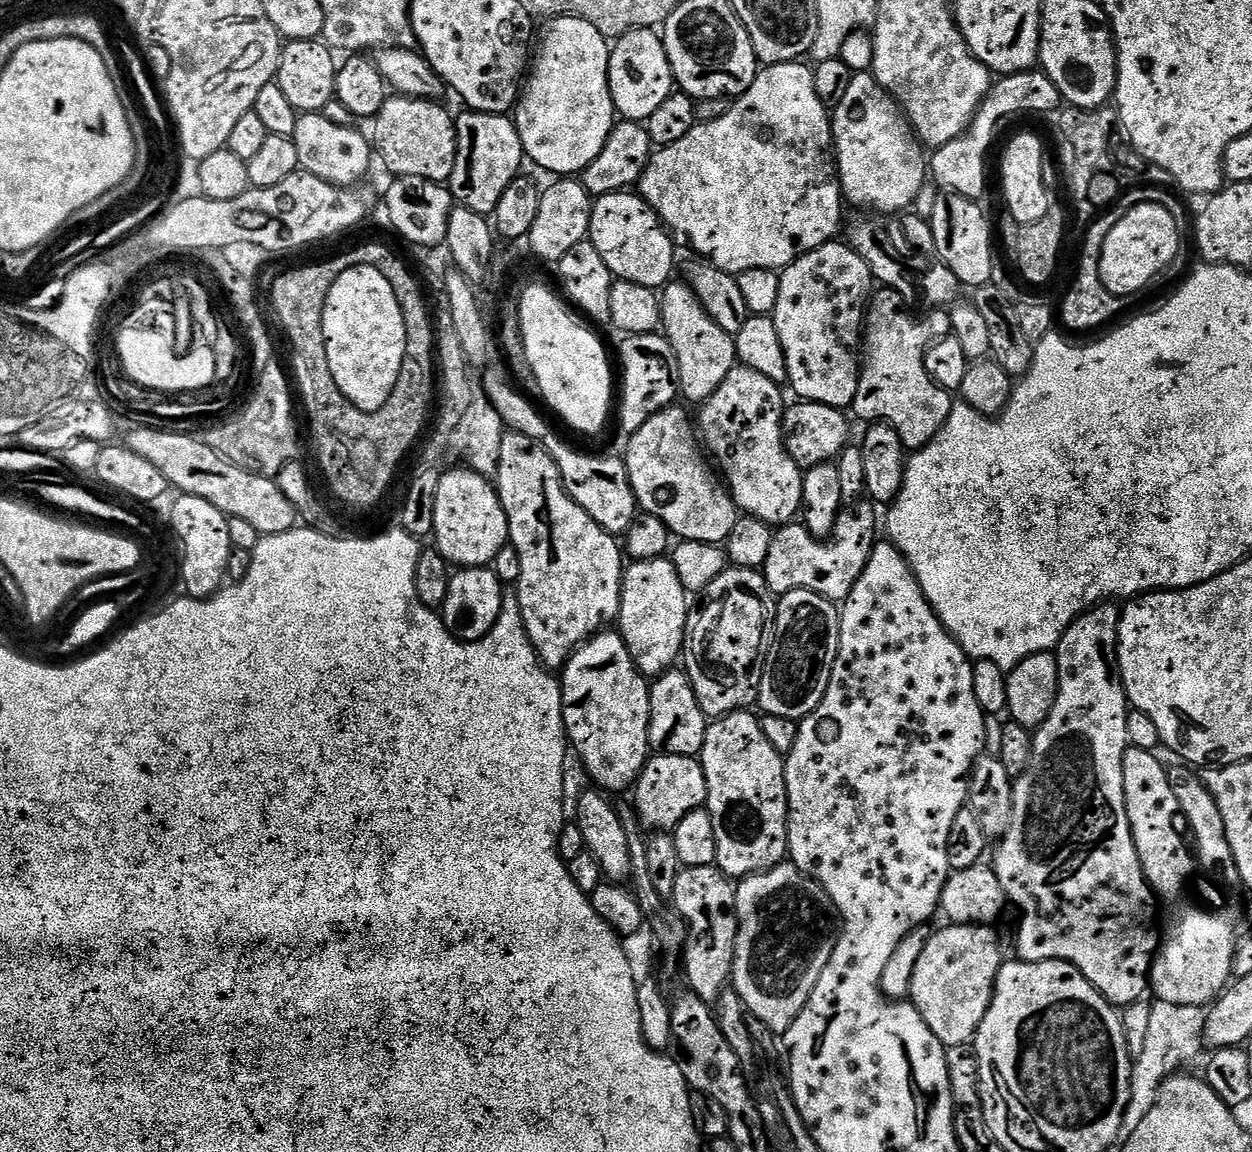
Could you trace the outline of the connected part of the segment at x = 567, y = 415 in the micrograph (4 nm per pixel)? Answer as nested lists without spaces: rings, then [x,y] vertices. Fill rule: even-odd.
[[[532,284],[524,293],[519,293],[520,325],[528,371],[531,379],[536,379],[545,402],[574,431],[592,436],[603,430],[608,411],[614,408],[612,368],[608,365],[608,352],[603,342],[591,332],[591,327],[583,328],[568,313],[569,305],[557,296],[544,284]]]

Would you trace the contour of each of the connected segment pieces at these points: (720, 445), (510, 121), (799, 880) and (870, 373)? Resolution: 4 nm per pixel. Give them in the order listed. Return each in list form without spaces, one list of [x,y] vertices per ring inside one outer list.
[[[737,366],[730,370],[730,374],[726,374],[722,386],[714,390],[710,399],[698,408],[698,432],[702,437],[703,447],[716,464],[720,463],[718,468],[722,473],[722,480],[731,492],[736,507],[743,515],[753,516],[773,526],[793,523],[801,515],[804,503],[804,472],[784,445],[783,416],[786,401],[784,402],[784,396],[780,392],[783,392],[781,385],[770,382],[766,374]]]
[[[464,110],[461,116],[455,117],[456,122],[456,161],[454,174],[447,180],[447,187],[452,193],[453,201],[459,207],[469,208],[479,215],[491,217],[498,206],[499,199],[506,188],[521,175],[520,167],[526,164],[522,138],[518,138],[516,121],[511,115],[497,114],[494,112],[473,112]]]
[[[791,862],[777,864],[755,876],[745,876],[735,889],[740,929],[736,935],[730,984],[740,995],[747,1015],[764,1022],[775,1034],[783,1034],[790,1030],[798,1014],[802,1014],[826,962],[830,962],[838,935],[838,913],[822,885]]]
[[[881,287],[873,291],[869,299],[862,333],[862,363],[858,394],[854,398],[851,411],[856,412],[857,418],[866,420],[865,422],[888,424],[897,432],[905,449],[915,450],[925,448],[931,440],[936,439],[938,430],[942,430],[946,418],[950,418],[954,396],[942,386],[935,384],[926,370],[924,350],[937,335],[935,322],[911,316],[904,304],[907,304],[906,298],[892,288]]]

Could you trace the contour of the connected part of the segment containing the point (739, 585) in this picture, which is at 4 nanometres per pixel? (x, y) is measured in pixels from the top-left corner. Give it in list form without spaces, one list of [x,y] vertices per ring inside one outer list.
[[[729,566],[725,568],[722,574],[718,574],[718,578],[714,578],[714,582],[710,582],[710,586],[706,586],[703,592],[699,593],[697,602],[688,610],[688,627],[690,629],[687,636],[684,638],[684,651],[682,653],[682,668],[688,673],[690,682],[694,686],[694,694],[698,698],[698,706],[704,712],[704,715],[709,718],[719,718],[729,716],[731,712],[748,710],[757,703],[758,693],[760,691],[760,679],[762,678],[762,670],[764,669],[764,657],[766,649],[772,642],[772,630],[770,625],[773,623],[773,613],[776,611],[778,603],[777,597],[768,589],[767,583],[764,580],[763,571],[754,568],[737,568]]]

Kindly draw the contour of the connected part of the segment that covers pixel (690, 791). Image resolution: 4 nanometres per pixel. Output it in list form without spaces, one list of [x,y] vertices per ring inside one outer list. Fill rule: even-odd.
[[[653,755],[636,777],[636,812],[648,830],[671,830],[686,814],[708,803],[706,794],[706,774],[699,759],[694,756]]]

